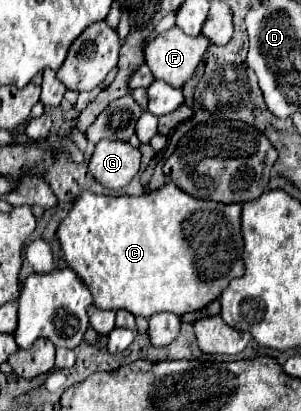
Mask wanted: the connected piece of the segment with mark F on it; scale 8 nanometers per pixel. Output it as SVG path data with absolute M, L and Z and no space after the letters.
M178 26L156 36L144 48L146 66L156 80L164 80L174 88L182 88L194 74L210 40L204 36L188 36Z

